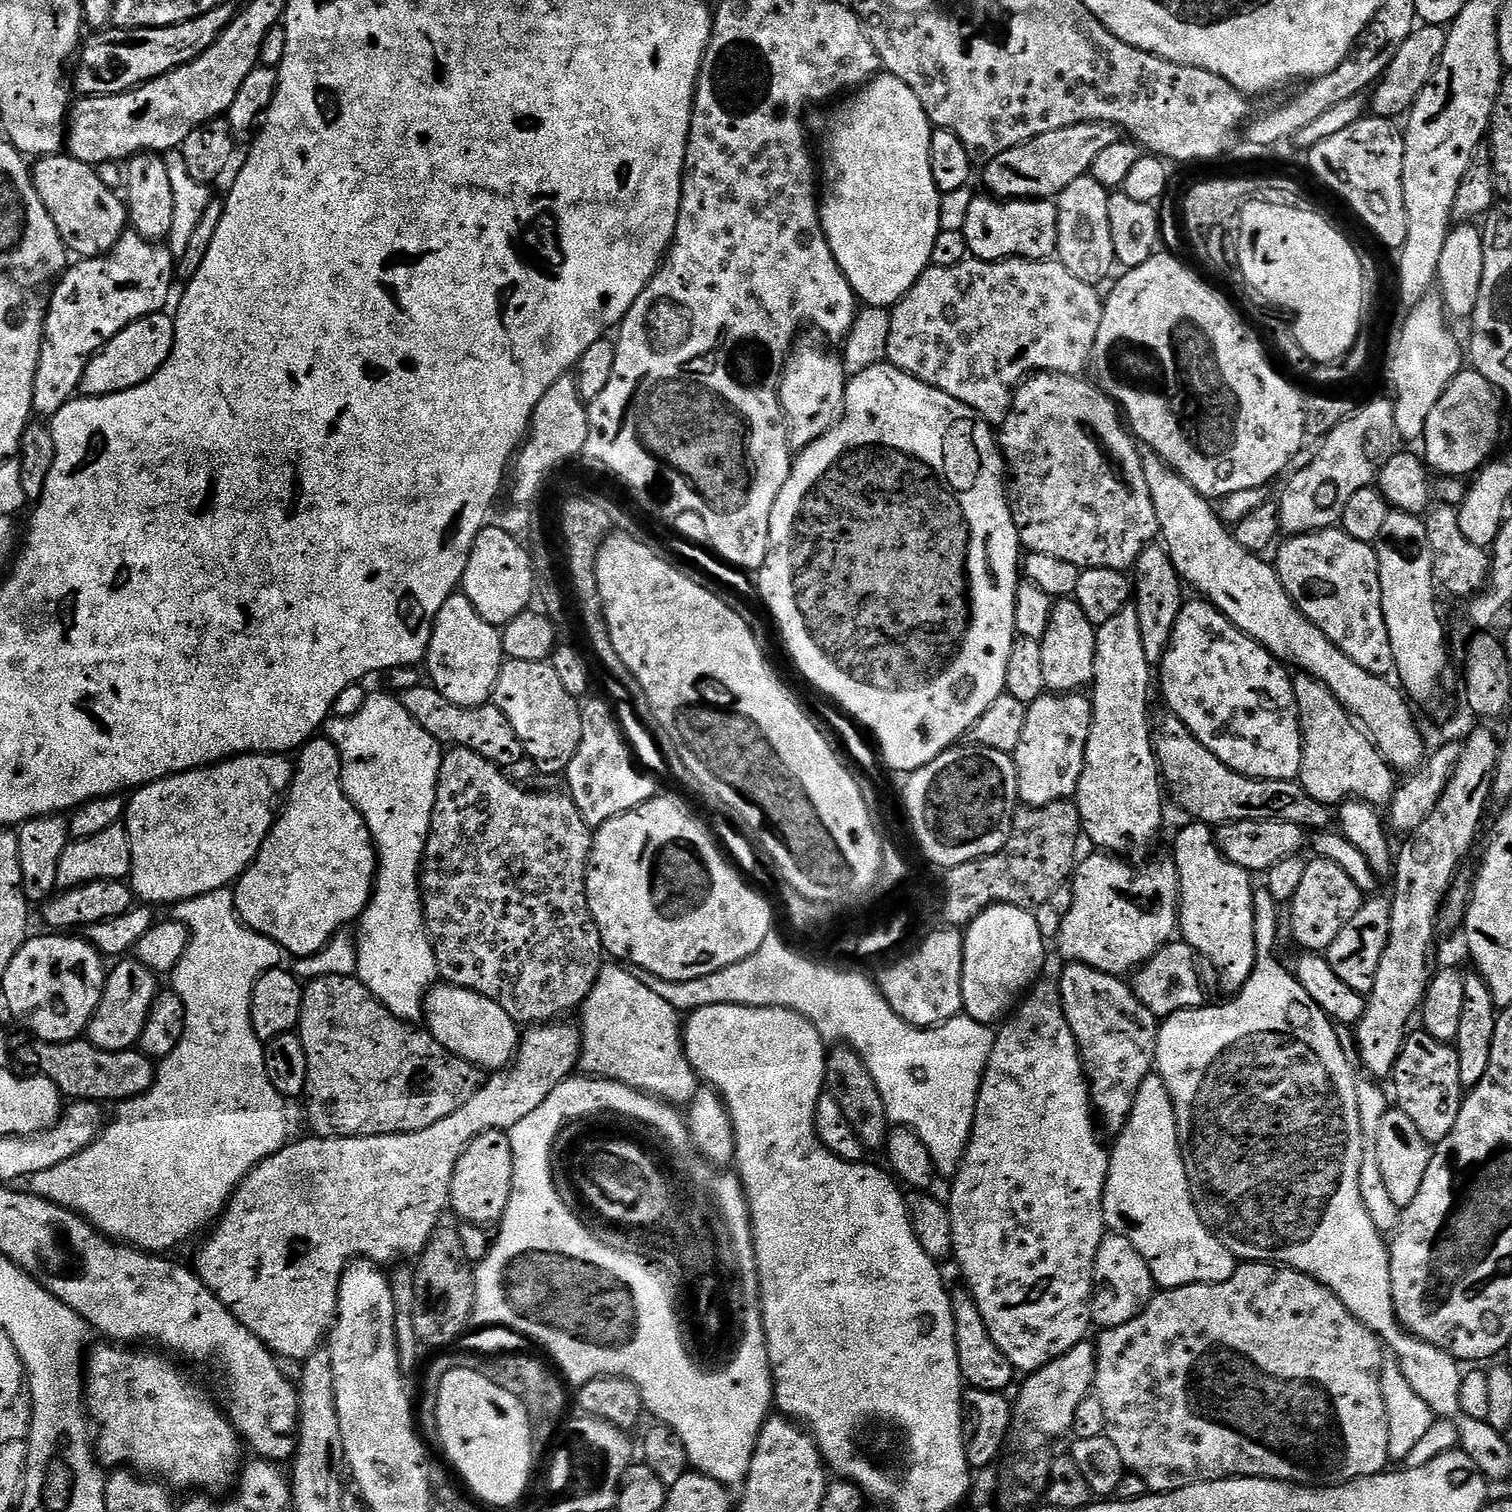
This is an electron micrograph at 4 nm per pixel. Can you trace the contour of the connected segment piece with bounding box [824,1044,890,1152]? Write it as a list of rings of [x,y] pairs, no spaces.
[[[845,1044],[835,1045],[827,1053],[825,1059],[825,1075],[827,1093],[834,1098],[846,1117],[846,1122],[854,1134],[862,1142],[867,1151],[881,1151],[890,1131],[890,1124],[885,1114],[885,1103],[882,1102],[881,1092],[865,1066],[864,1060],[856,1051]]]

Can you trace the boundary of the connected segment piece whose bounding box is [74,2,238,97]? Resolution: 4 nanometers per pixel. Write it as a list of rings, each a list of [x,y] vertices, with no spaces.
[[[221,2],[218,7],[201,16],[190,18],[186,22],[178,22],[174,26],[161,28],[117,28],[97,31],[92,37],[83,41],[78,52],[80,69],[76,72],[74,88],[85,96],[113,96],[123,92],[131,92],[141,84],[149,84],[154,78],[172,72],[176,68],[194,62],[210,46],[214,46],[217,38],[230,26],[235,18],[237,5]]]

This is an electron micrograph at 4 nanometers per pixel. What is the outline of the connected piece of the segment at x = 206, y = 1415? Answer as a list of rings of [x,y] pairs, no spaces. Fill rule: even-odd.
[[[100,1342],[100,1345],[98,1345],[97,1348],[93,1350],[93,1352],[91,1349],[91,1351],[87,1353],[87,1356],[86,1356],[86,1408],[87,1408],[87,1411],[90,1413],[91,1423],[94,1425],[94,1448],[95,1448],[95,1451],[98,1453],[99,1463],[103,1465],[105,1469],[108,1469],[108,1470],[128,1469],[137,1474],[143,1474],[145,1477],[155,1478],[157,1481],[163,1482],[165,1485],[171,1486],[173,1489],[176,1489],[176,1488],[224,1488],[227,1486],[228,1483],[231,1482],[231,1480],[233,1483],[233,1481],[237,1479],[238,1473],[241,1471],[241,1468],[242,1468],[242,1459],[240,1460],[240,1448],[242,1449],[242,1441],[240,1439],[239,1432],[236,1431],[236,1427],[232,1425],[231,1422],[229,1422],[227,1415],[225,1415],[225,1413],[221,1411],[221,1409],[220,1409],[220,1412],[218,1409],[216,1409],[216,1404],[214,1401],[211,1400],[210,1397],[208,1397],[207,1390],[204,1388],[199,1388],[199,1386],[196,1385],[195,1382],[192,1381],[191,1378],[188,1377],[187,1374],[184,1373],[182,1369],[179,1368],[179,1366],[181,1367],[181,1365],[177,1363],[175,1359],[169,1358],[167,1355],[161,1354],[159,1351],[156,1351],[156,1350],[151,1350],[152,1352],[140,1352],[140,1351],[144,1351],[144,1350],[137,1350],[135,1347],[132,1347],[132,1346],[113,1346],[111,1343],[108,1343],[108,1342]]]

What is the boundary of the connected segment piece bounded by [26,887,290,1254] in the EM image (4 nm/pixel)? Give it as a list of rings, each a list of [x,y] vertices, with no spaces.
[[[231,887],[210,890],[210,894],[202,894],[198,898],[190,898],[182,904],[175,905],[174,916],[175,919],[181,920],[187,926],[190,933],[186,952],[182,954],[182,962],[178,962],[176,969],[170,973],[171,991],[177,992],[186,1006],[186,1030],[182,1034],[182,1042],[178,1042],[174,1054],[159,1061],[156,1080],[150,1086],[150,1090],[146,1090],[141,1096],[119,1101],[115,1105],[116,1121],[113,1124],[111,1121],[97,1136],[93,1144],[86,1146],[78,1154],[74,1154],[74,1158],[66,1158],[66,1162],[58,1162],[58,1166],[50,1166],[50,1170],[42,1170],[38,1174],[27,1177],[26,1180],[27,1191],[32,1195],[41,1196],[43,1200],[57,1204],[60,1208],[69,1208],[71,1212],[84,1217],[89,1224],[93,1224],[110,1240],[135,1246],[141,1252],[153,1254],[171,1253],[171,1248],[176,1248],[179,1244],[194,1239],[199,1232],[207,1233],[224,1215],[228,1201],[232,1199],[237,1186],[266,1158],[278,1154],[278,1150],[282,1150],[290,1140],[288,1112],[284,1109],[286,1100],[285,1097],[278,1094],[278,1090],[274,1090],[274,1086],[270,1086],[270,1078],[266,1074],[266,1058],[264,1057],[265,1041],[258,1038],[250,1014],[252,991],[258,978],[262,973],[268,972],[272,968],[281,967],[282,949],[280,945],[255,932],[236,915],[236,893]]]

